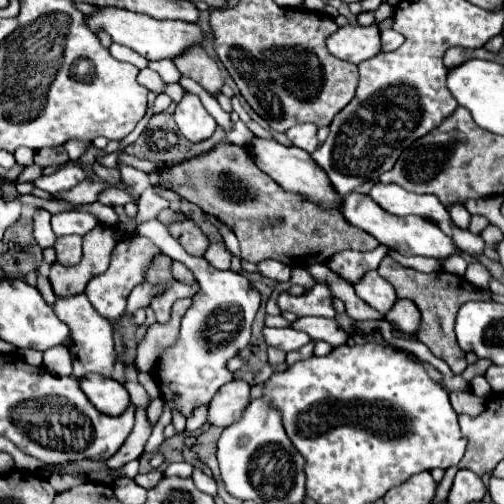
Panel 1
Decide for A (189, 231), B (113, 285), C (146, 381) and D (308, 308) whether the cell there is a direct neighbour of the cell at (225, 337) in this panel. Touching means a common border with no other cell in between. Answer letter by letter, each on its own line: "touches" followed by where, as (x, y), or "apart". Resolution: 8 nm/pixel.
A: touches (182, 244)
B: touches (151, 242)
C: touches (157, 385)
D: apart

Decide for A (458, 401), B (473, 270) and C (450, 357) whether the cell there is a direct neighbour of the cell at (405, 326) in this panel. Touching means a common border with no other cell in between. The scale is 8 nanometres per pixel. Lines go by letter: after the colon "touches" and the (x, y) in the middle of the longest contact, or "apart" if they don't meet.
A: apart
B: apart
C: touches (417, 308)

